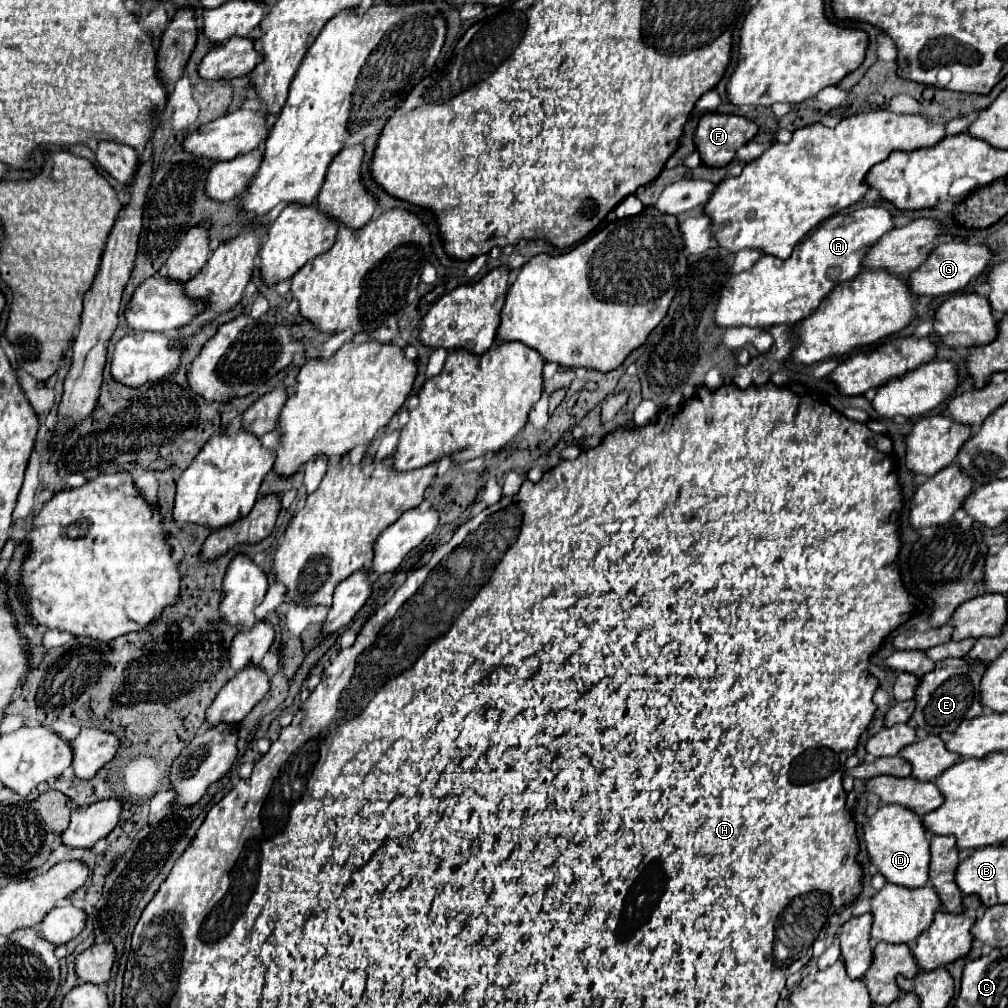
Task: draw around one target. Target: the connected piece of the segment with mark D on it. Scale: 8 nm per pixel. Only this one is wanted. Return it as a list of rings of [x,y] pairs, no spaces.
[[[883,805],[863,825],[863,841],[867,845],[869,861],[887,879],[887,883],[895,883],[909,889],[927,885],[929,835],[923,827],[921,817],[917,817],[915,813],[909,813],[909,809],[901,809],[901,805]]]

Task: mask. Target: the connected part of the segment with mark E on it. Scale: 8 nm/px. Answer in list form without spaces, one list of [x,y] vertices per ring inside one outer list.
[[[945,659],[937,661],[935,669],[921,677],[915,689],[915,713],[911,715],[911,723],[923,729],[927,735],[951,733],[963,719],[971,719],[983,713],[979,701],[979,683],[985,673],[985,665],[965,665],[963,659]]]

